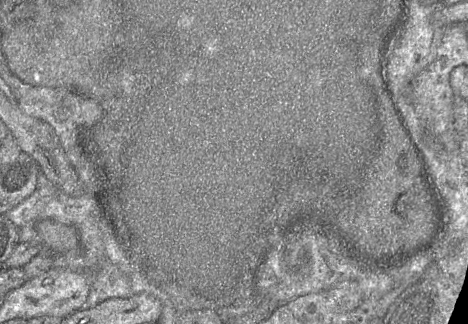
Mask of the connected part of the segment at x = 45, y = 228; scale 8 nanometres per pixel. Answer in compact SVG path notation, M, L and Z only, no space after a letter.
M52 219L40 220L37 224L40 244L54 256L65 254L80 247L80 239L75 227Z

